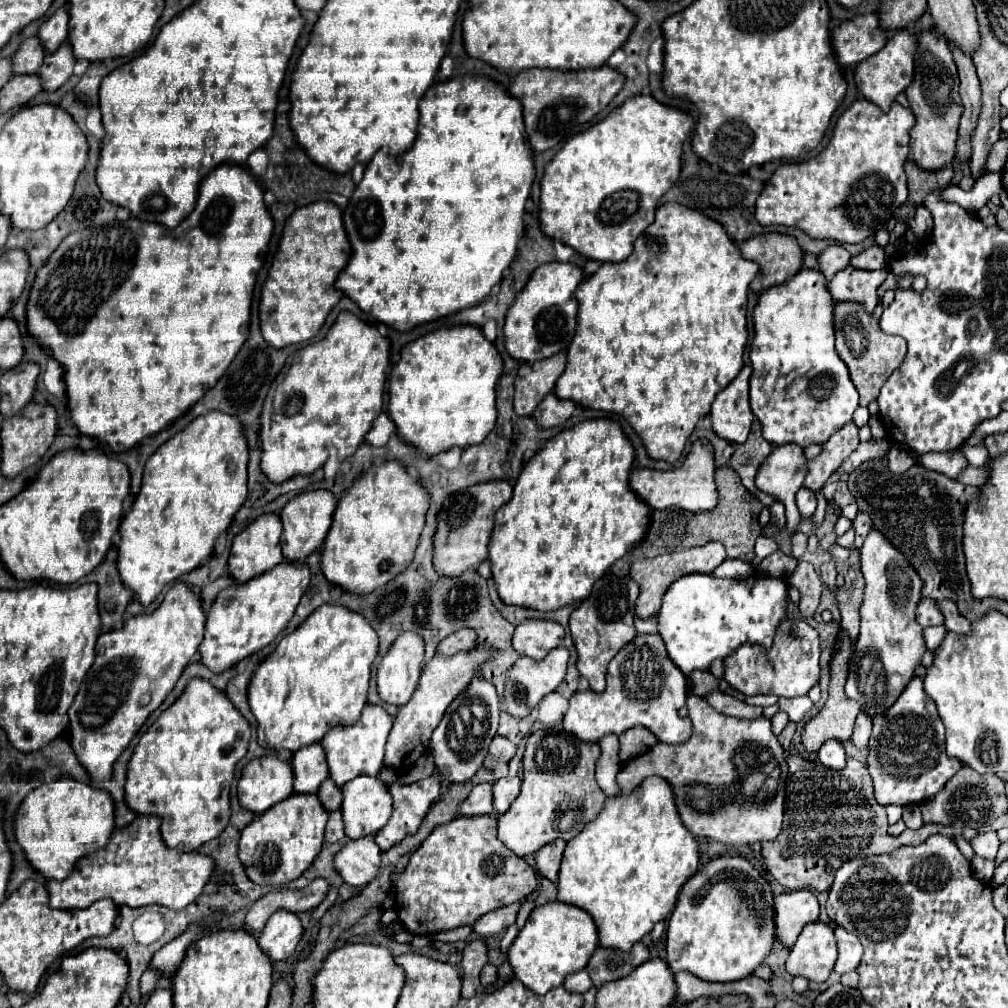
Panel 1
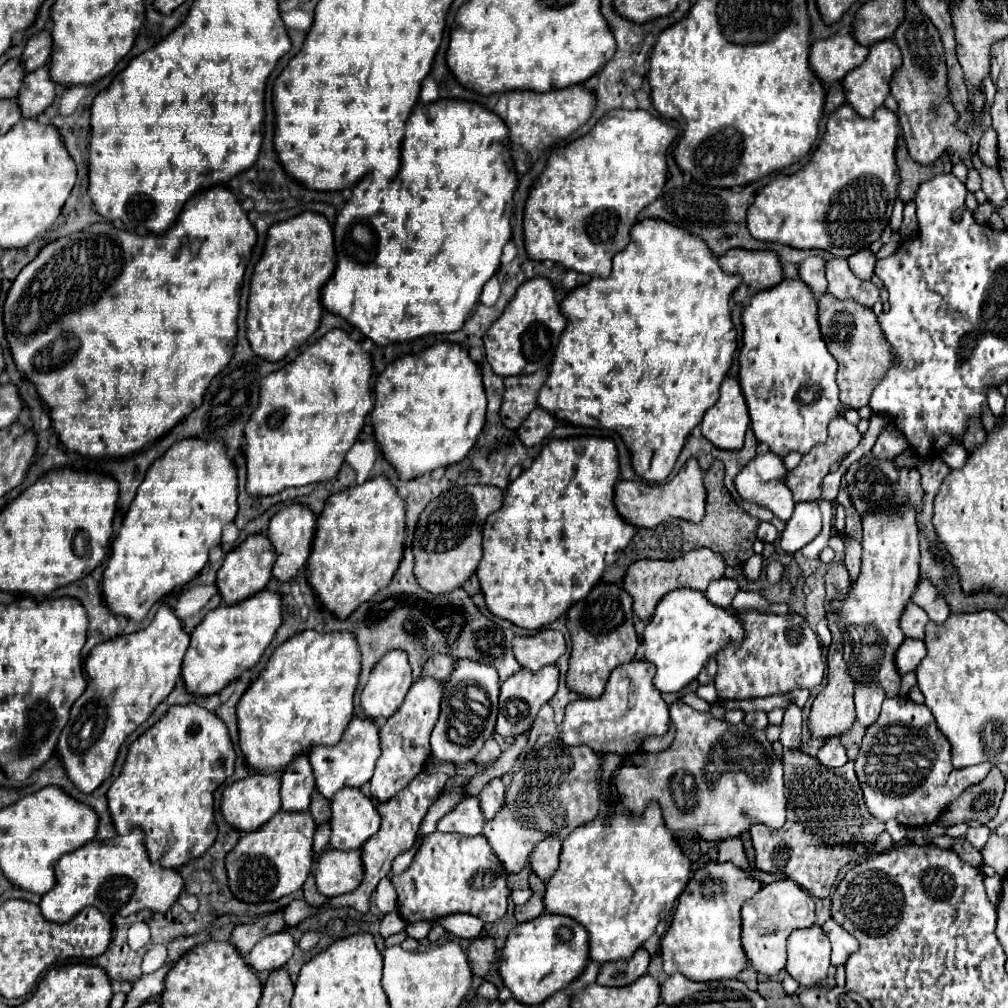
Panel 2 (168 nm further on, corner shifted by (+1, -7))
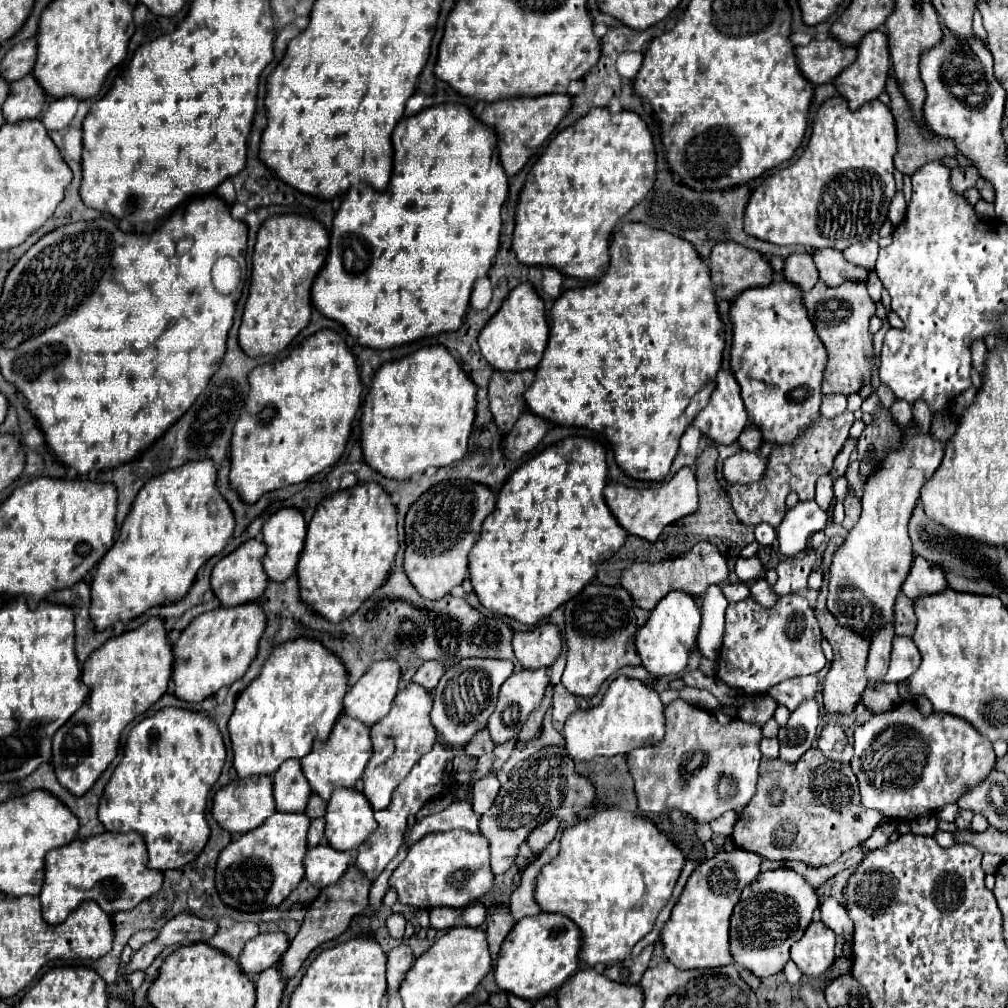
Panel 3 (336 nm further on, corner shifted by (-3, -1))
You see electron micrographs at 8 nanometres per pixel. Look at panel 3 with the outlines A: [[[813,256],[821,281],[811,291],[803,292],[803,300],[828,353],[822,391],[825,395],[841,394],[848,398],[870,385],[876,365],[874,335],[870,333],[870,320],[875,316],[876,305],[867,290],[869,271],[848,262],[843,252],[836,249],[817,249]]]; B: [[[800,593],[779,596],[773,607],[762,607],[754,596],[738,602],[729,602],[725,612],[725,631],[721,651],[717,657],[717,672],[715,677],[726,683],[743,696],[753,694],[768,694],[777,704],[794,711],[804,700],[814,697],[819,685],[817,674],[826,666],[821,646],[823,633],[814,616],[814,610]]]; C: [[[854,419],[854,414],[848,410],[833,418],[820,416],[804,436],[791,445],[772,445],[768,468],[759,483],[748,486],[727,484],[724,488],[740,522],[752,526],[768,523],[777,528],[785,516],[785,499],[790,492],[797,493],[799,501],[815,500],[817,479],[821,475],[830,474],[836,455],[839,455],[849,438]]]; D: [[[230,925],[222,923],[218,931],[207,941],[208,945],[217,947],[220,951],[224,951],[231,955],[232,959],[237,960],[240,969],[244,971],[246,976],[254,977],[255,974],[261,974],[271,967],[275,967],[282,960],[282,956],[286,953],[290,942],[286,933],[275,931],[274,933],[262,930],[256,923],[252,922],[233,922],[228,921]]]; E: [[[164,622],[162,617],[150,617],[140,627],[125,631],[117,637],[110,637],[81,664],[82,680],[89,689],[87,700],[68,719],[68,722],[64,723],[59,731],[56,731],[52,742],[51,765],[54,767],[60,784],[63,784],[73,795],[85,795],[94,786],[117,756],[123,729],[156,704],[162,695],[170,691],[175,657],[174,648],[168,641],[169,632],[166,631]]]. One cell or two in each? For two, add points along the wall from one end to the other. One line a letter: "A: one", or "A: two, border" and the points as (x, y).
A: two, border (821, 280), (829, 286), (837, 286), (846, 281), (859, 281), (866, 284)
B: two, border (816, 676), (808, 674), (788, 678), (776, 683), (767, 693)
C: one
D: two, border (262, 931), (244, 945), (237, 960)
E: one

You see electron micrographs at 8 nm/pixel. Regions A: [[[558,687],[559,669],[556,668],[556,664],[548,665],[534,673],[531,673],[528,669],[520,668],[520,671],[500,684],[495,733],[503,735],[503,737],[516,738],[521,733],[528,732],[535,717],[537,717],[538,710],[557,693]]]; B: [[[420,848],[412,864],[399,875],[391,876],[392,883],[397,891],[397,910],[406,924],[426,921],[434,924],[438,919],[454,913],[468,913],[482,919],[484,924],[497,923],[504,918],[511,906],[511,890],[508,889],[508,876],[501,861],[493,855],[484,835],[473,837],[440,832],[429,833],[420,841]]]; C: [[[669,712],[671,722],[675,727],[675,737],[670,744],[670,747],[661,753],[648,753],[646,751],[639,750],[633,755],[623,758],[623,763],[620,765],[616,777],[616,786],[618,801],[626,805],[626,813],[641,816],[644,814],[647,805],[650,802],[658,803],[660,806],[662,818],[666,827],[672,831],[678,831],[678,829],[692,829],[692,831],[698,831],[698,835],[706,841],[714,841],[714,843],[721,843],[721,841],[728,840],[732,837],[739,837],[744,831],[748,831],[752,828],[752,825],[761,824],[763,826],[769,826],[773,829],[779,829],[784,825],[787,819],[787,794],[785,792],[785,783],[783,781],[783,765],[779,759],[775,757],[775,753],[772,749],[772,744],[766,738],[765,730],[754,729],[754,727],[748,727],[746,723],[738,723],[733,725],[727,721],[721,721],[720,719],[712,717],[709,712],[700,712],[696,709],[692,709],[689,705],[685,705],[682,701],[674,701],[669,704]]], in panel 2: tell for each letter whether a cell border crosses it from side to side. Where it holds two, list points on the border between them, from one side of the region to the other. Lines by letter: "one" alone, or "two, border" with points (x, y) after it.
A: one
B: one
C: one

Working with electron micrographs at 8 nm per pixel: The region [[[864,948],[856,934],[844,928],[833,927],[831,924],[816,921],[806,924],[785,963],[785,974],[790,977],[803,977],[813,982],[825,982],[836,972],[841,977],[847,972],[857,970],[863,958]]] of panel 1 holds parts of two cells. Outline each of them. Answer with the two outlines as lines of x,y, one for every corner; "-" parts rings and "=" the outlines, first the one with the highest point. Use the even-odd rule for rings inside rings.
806,924
785,963
785,974
813,982
825,982
834,972
838,957
837,939
831,924
=
834,927
834,933
838,949
834,972
841,977
851,970
857,970
863,958
864,948
856,934
851,934
840,927

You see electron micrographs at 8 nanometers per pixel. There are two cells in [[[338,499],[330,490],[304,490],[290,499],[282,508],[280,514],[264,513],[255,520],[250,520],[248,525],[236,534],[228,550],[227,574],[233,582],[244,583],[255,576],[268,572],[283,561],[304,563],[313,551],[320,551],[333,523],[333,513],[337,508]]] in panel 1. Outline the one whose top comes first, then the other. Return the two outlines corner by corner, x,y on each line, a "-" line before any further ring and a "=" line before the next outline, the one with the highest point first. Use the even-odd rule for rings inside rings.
304,490
290,499
282,508
281,549
284,558
289,562
304,563
313,551
320,551
333,523
333,513
338,499
330,490
=
264,513
255,520
250,520
248,525
234,536
231,546
228,548
227,574
232,577
233,582
247,582
286,561
282,554
281,536
282,520
280,515

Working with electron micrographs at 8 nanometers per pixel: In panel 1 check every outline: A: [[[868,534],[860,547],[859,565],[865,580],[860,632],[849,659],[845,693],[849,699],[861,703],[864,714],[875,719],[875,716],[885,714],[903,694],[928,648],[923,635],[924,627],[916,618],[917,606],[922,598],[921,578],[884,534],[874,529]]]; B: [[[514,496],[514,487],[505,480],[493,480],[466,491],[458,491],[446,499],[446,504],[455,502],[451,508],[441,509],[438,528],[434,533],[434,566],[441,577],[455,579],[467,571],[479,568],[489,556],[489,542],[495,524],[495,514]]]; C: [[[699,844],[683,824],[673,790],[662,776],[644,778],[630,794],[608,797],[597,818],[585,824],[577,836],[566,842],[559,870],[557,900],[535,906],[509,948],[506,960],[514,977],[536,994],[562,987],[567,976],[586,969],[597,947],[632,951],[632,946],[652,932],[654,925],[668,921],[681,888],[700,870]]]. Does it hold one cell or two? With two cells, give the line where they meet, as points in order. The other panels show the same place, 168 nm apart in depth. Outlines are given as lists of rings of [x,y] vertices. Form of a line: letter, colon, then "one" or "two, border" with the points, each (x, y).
A: one
B: one
C: two, border (557, 899), (577, 905), (590, 915), (596, 925), (599, 944)

